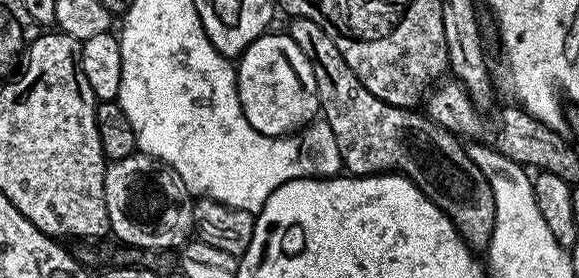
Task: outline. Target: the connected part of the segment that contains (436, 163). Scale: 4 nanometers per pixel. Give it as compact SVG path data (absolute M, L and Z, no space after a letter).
M292 17L289 24L289 36L293 43L297 43L297 47L301 47L301 51L305 51L305 59L309 59L313 67L313 79L317 79L319 108L337 139L343 169L357 177L374 177L380 173L400 173L402 177L408 177L430 201L437 203L437 207L445 211L445 215L449 215L449 219L472 250L486 250L491 243L491 232L495 226L495 200L491 184L485 179L481 167L477 167L477 163L473 163L468 155L467 145L456 134L450 133L422 112L390 105L377 99L377 95L365 91L361 79L353 75L347 60L341 55L341 51L337 51L335 40L325 35L325 31L321 31L321 27L313 23L313 19Z

